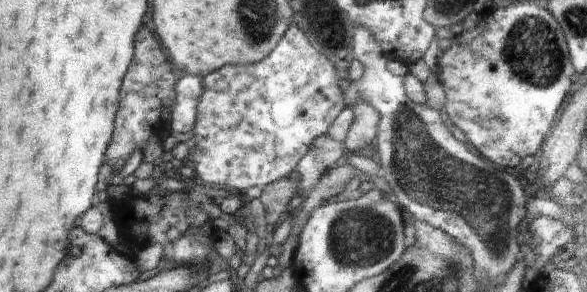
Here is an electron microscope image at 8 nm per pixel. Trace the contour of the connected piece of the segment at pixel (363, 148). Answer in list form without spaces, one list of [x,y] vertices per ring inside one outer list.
[[[358,99],[356,105],[351,108],[354,112],[354,119],[347,129],[348,137],[345,147],[354,153],[368,152],[377,136],[380,115],[372,105]]]

